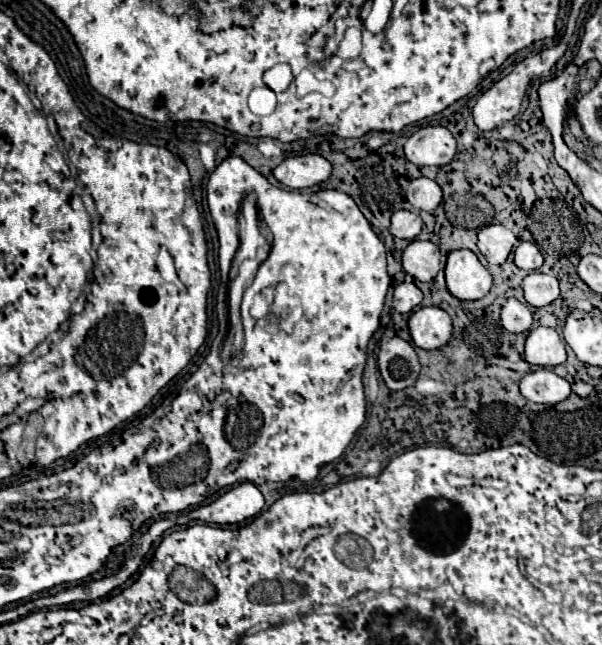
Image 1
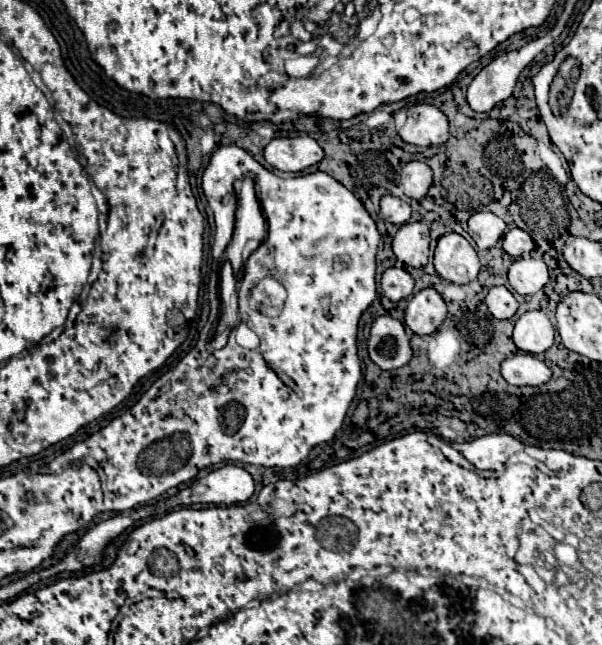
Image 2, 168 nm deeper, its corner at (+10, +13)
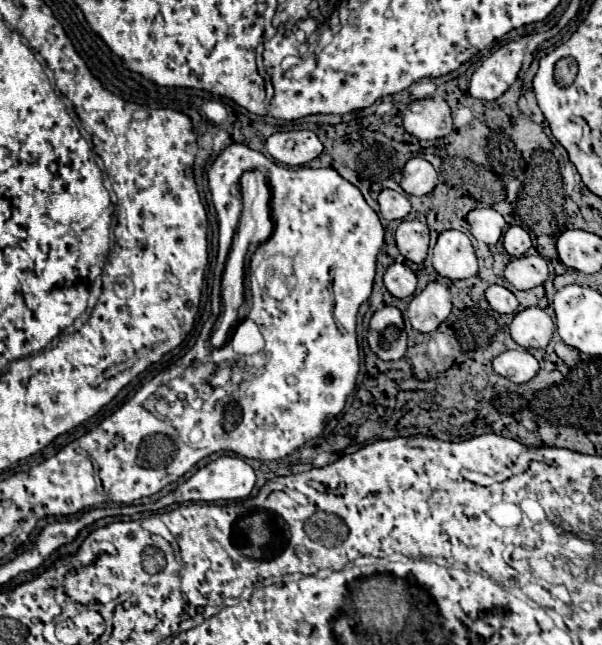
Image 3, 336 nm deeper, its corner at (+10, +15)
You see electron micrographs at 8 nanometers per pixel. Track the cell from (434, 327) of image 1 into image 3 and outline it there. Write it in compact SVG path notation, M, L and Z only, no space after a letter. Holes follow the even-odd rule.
M428 283L422 293L414 295L408 303L408 319L410 325L420 333L436 331L438 325L450 315L452 301L450 291L440 283Z

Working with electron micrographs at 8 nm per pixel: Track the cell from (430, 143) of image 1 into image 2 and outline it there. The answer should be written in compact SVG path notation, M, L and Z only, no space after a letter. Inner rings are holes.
M428 103L410 107L408 119L398 133L406 143L420 145L420 147L442 145L450 137L446 115L438 107Z

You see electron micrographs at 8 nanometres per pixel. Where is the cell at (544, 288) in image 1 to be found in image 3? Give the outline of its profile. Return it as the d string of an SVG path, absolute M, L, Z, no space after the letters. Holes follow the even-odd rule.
M526 255L520 259L512 259L506 265L504 277L514 289L528 291L534 289L536 285L542 285L548 279L548 265L542 257Z

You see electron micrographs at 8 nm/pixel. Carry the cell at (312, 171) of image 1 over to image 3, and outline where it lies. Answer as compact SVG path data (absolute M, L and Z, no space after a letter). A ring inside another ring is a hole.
M284 131L266 139L266 151L288 167L302 167L322 153L322 143L312 131Z

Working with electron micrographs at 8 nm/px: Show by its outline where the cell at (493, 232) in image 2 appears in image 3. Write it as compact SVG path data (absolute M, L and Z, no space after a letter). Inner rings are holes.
M482 207L482 209L470 211L468 223L470 223L470 233L486 245L498 243L498 239L502 237L504 225L506 225L504 217L498 211L494 211L492 207Z

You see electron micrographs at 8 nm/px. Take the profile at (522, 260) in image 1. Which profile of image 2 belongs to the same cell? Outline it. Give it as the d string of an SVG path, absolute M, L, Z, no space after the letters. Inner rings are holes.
M510 229L504 239L502 239L502 247L508 255L512 257L522 257L522 255L528 255L532 249L534 249L534 241L532 237L522 231L522 229Z

